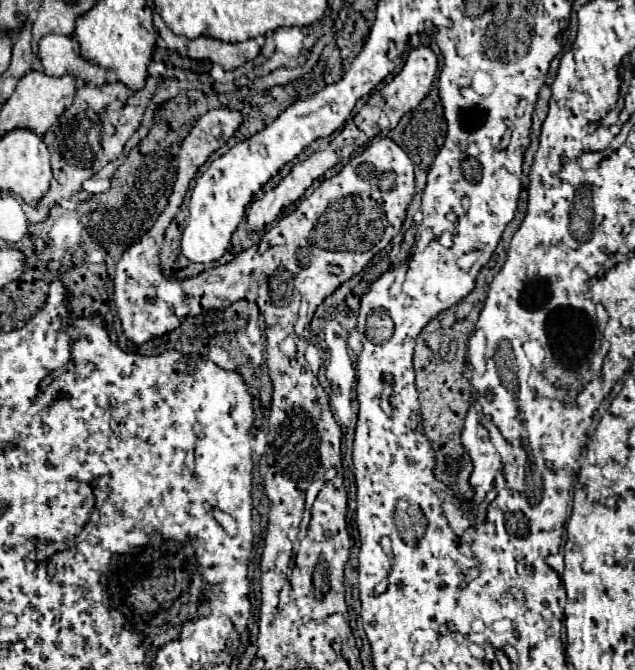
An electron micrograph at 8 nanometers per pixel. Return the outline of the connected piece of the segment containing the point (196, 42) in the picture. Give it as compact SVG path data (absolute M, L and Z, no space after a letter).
M202 36L188 42L188 56L192 60L208 60L212 64L222 66L224 70L236 70L244 66L248 60L254 60L258 54L260 46L256 44L256 40L228 44Z

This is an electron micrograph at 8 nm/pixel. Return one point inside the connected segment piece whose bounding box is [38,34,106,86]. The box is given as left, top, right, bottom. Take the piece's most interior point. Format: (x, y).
(60, 55)

